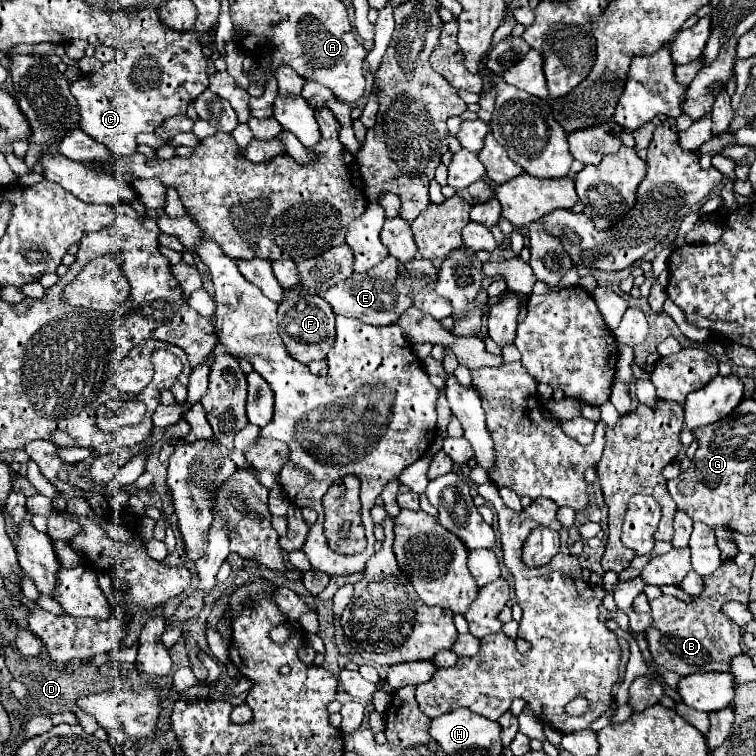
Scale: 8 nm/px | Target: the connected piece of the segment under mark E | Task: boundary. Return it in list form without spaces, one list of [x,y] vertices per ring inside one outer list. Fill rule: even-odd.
[[[386,257],[380,265],[372,267],[368,273],[352,273],[348,279],[320,291],[318,295],[330,303],[336,315],[354,317],[370,325],[392,325],[404,311],[412,307],[412,299],[396,293],[396,287],[394,287],[396,275],[398,275],[398,259]]]

